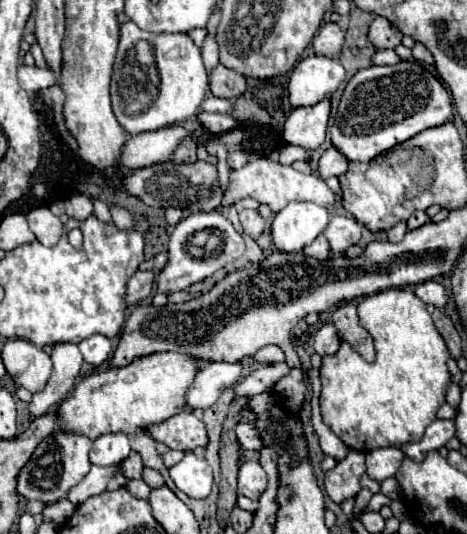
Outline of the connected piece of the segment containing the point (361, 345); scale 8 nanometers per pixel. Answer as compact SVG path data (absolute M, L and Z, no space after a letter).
M348 303L348 305L338 307L334 311L334 315L332 315L332 325L338 331L338 337L342 341L346 341L352 349L356 349L364 359L368 359L368 361L374 359L374 343L372 343L372 337L360 325L354 303Z

